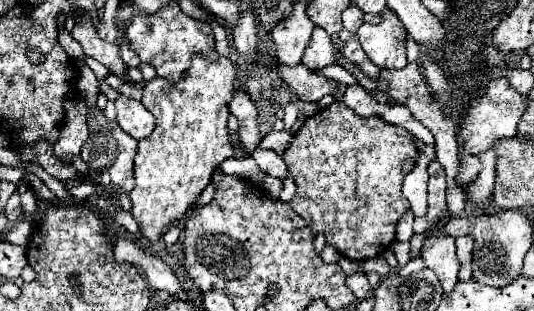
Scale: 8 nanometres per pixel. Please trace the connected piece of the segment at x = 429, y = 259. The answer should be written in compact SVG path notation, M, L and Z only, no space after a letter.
M437 222L433 226L433 232L429 236L429 240L425 240L425 248L421 252L421 258L425 260L427 268L431 268L443 290L449 294L453 292L455 284L457 284L457 272L459 272L459 260L455 256L455 238L447 238L437 234L437 230L443 226L445 222Z

